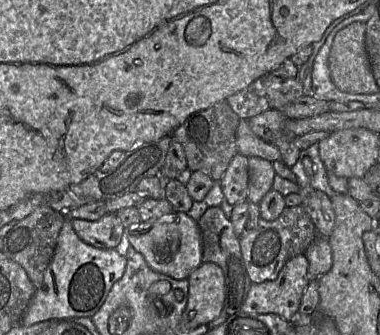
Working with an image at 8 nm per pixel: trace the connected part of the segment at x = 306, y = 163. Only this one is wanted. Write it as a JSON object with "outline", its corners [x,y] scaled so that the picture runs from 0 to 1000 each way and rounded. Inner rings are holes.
{"outline":[[[837,427],[792,448],[766,507],[779,522],[779,543],[789,561],[821,558],[866,588],[884,576],[863,546],[863,510],[842,472]]]}

